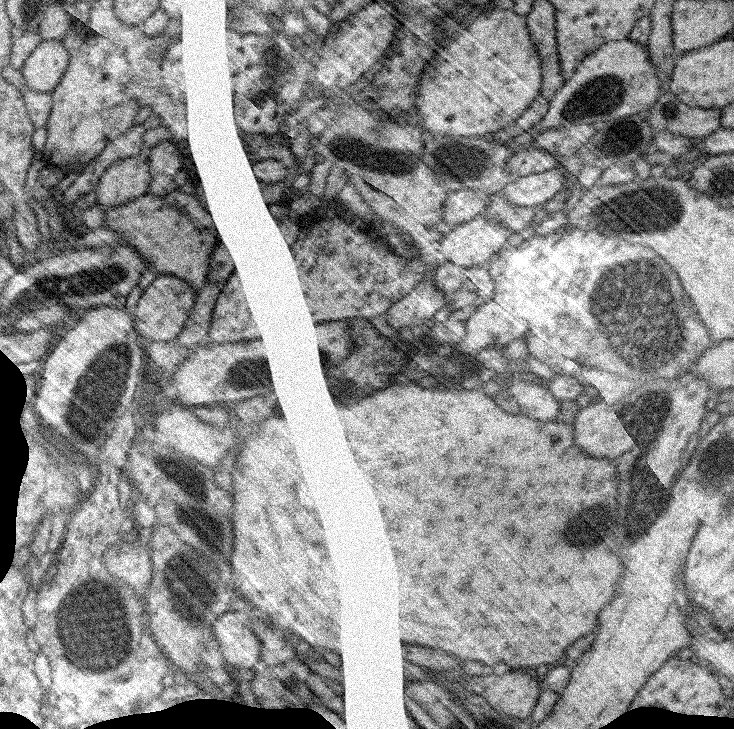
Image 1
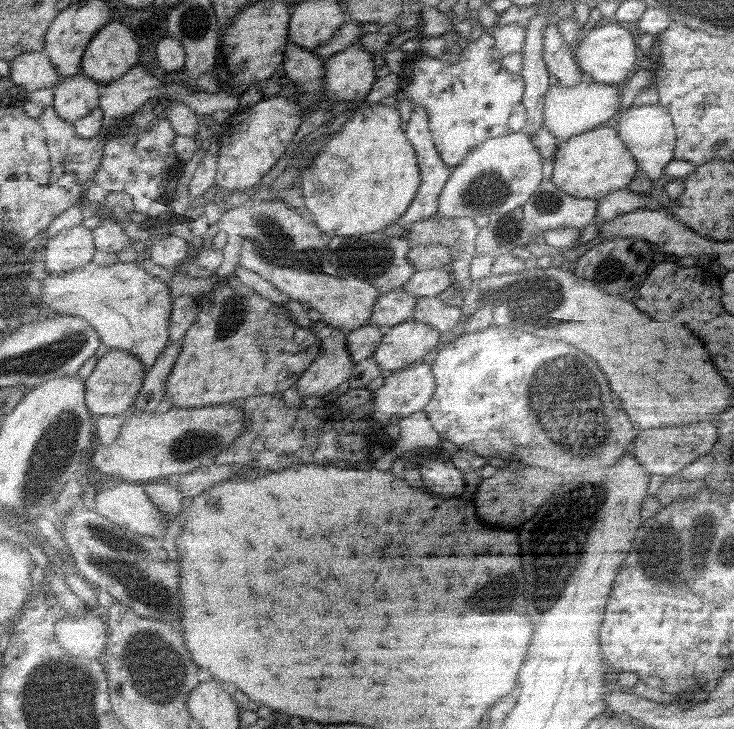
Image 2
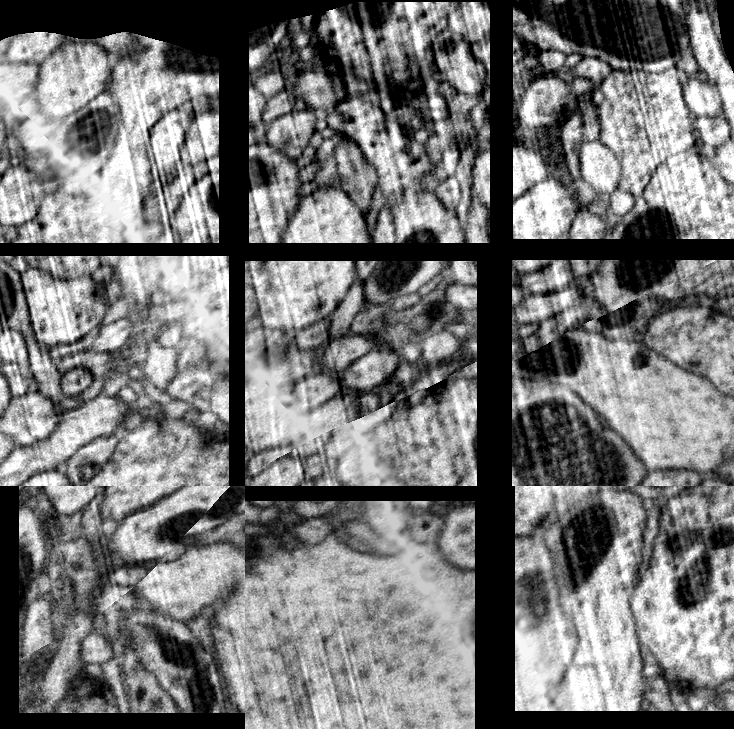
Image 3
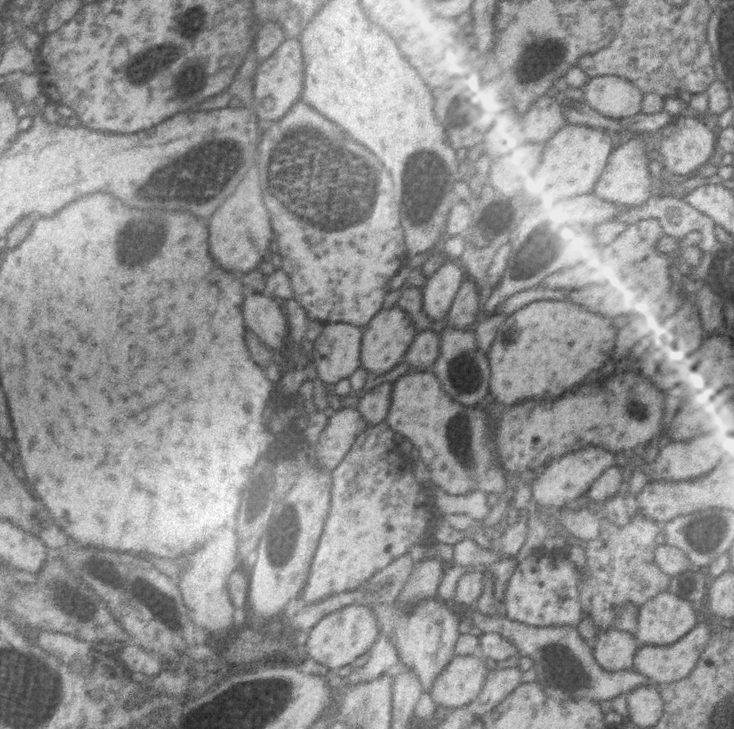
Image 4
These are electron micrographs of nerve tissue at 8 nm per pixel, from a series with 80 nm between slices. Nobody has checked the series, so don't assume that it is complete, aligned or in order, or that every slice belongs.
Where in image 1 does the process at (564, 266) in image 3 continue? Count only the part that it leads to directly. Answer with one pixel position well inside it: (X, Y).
(668, 115)

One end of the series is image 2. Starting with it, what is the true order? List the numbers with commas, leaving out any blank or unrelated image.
2, 1, 4, 3

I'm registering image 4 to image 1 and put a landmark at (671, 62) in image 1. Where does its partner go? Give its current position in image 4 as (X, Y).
(583, 200)

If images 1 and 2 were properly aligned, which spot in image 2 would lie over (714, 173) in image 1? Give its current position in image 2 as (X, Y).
(599, 261)

